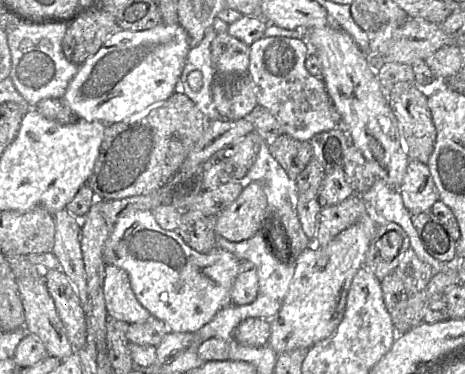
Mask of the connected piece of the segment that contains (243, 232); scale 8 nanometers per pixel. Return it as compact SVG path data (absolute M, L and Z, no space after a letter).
M251 182L243 187L237 199L214 220L217 235L230 242L241 242L259 233L268 205L263 186Z

